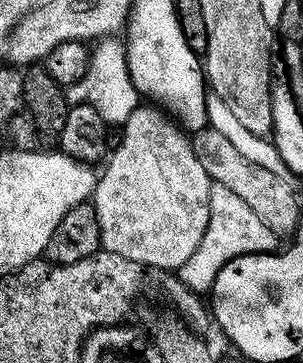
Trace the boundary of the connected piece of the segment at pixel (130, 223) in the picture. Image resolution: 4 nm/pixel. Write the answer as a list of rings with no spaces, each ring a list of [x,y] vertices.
[[[140,103],[125,119],[122,130],[124,134],[117,145],[115,142],[103,166],[104,173],[102,169],[99,174],[96,191],[90,198],[98,215],[103,252],[122,255],[127,261],[137,261],[141,267],[153,265],[156,269],[168,269],[164,271],[179,270],[181,258],[167,257],[168,249],[174,248],[183,239],[184,229],[190,228],[191,225],[196,225],[197,234],[200,235],[208,229],[208,217],[212,214],[210,202],[213,200],[211,197],[214,183],[206,175],[206,167],[198,163],[198,155],[194,155],[192,142],[186,136],[185,130],[181,129],[163,109]]]

